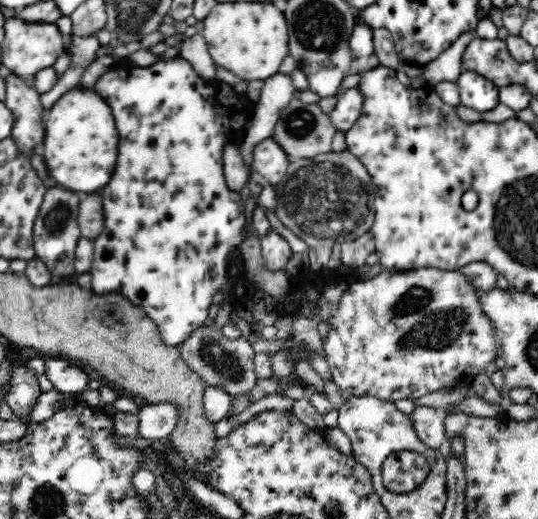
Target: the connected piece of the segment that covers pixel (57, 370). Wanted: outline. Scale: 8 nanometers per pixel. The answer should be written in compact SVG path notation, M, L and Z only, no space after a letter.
M46 359L45 366L44 375L50 379L53 388L61 393L70 392L78 395L88 388L88 382L92 379L80 367L73 366L65 359Z

